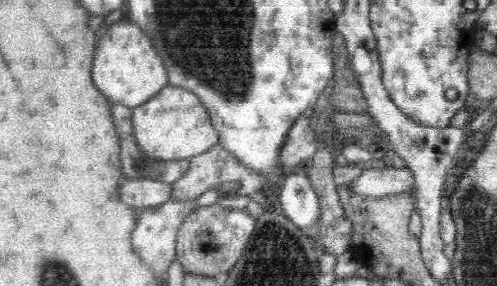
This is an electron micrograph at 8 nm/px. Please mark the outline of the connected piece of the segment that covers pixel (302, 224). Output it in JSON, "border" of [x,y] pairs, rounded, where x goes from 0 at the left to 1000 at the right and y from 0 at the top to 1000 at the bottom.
{"border":[[[610,577],[577,594],[571,633],[561,678],[569,748],[624,832],[624,801],[644,769],[640,678],[632,671]]]}

